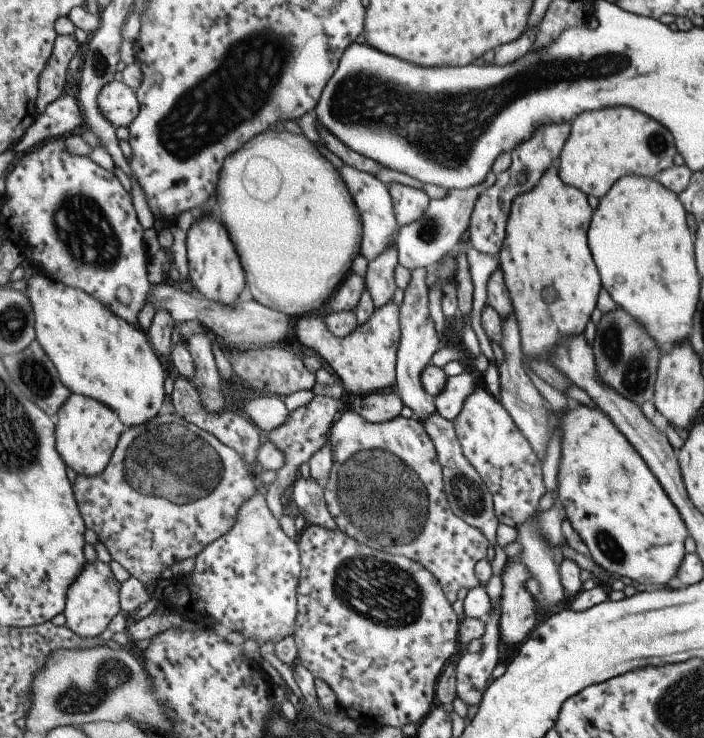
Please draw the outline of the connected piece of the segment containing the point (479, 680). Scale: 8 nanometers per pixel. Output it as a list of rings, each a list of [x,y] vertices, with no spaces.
[[[497,600],[484,618],[484,631],[480,636],[481,648],[475,654],[463,654],[457,662],[455,672],[456,697],[471,706],[478,706],[491,670],[497,663],[499,644],[499,612],[501,601]]]

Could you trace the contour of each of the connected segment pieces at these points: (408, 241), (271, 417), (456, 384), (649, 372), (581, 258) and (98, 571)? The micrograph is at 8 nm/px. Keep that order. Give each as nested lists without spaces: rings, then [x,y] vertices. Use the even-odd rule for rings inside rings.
[[[489,170],[481,184],[465,189],[449,189],[444,197],[429,199],[427,208],[421,212],[421,217],[415,222],[400,224],[396,238],[396,260],[399,266],[403,266],[409,272],[417,268],[427,269],[432,267],[441,256],[452,253],[463,232],[468,229],[468,220],[479,192],[489,188],[495,179],[495,174]]]
[[[261,395],[261,397],[239,398],[237,405],[262,433],[281,426],[287,418],[287,409],[283,400],[277,395]]]
[[[470,368],[466,369],[459,376],[447,377],[446,386],[443,386],[437,396],[432,397],[435,412],[444,419],[453,420],[461,412],[461,406],[466,402],[467,396],[473,392],[476,381],[469,370]]]
[[[615,304],[613,310],[601,314],[595,326],[591,350],[595,358],[595,370],[603,384],[611,386],[613,392],[641,406],[645,400],[651,400],[656,379],[656,368],[659,362],[660,349],[647,336],[643,326],[631,318],[623,308]]]
[[[557,164],[549,166],[549,168],[541,174],[541,178],[537,180],[537,184],[533,186],[531,190],[525,190],[525,192],[517,194],[517,196],[513,198],[511,206],[509,206],[509,216],[507,216],[507,222],[505,222],[505,236],[497,255],[501,272],[503,272],[503,282],[505,282],[505,288],[509,294],[513,314],[515,314],[515,320],[517,320],[517,326],[519,326],[521,354],[523,357],[527,356],[527,358],[533,358],[533,360],[539,358],[539,360],[547,361],[547,358],[549,358],[547,352],[551,352],[549,348],[555,346],[555,344],[559,342],[559,338],[581,334],[583,328],[585,328],[585,324],[587,324],[587,320],[590,319],[591,312],[593,312],[593,308],[596,306],[597,294],[599,294],[599,276],[597,276],[597,270],[595,270],[595,264],[593,264],[588,244],[585,242],[585,232],[587,232],[591,220],[591,214],[591,208],[587,203],[587,196],[585,196],[583,192],[579,192],[579,190],[567,186],[565,182],[561,182],[561,178],[557,176]],[[549,288],[555,292],[555,298],[553,298],[551,302],[545,302],[543,292],[549,290]]]
[[[99,560],[86,561],[81,566],[81,572],[65,590],[65,604],[63,618],[65,626],[81,636],[81,638],[93,638],[99,636],[109,624],[109,621],[120,611],[119,606],[119,583],[115,580],[109,564]]]

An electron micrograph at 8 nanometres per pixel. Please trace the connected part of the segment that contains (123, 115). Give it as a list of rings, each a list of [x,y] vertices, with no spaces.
[[[122,81],[108,82],[97,92],[95,104],[111,126],[129,126],[138,113],[136,94]]]

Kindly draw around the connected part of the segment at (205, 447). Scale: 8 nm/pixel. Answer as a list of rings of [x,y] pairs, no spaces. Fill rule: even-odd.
[[[161,410],[161,412],[157,413],[157,416],[143,424],[139,424],[139,426],[126,428],[125,432],[121,433],[111,458],[109,458],[107,466],[101,470],[101,474],[97,474],[97,476],[77,474],[71,484],[73,496],[85,528],[89,528],[95,533],[97,540],[107,549],[111,560],[117,562],[133,578],[136,578],[143,584],[156,583],[165,568],[171,568],[173,564],[177,564],[177,562],[184,561],[185,559],[194,559],[205,546],[209,546],[211,542],[221,538],[221,535],[225,534],[233,526],[237,508],[247,498],[253,496],[254,491],[264,489],[262,485],[254,480],[250,472],[242,465],[239,455],[233,452],[231,448],[221,444],[213,434],[209,434],[209,432],[205,432],[176,414],[165,410]]]

